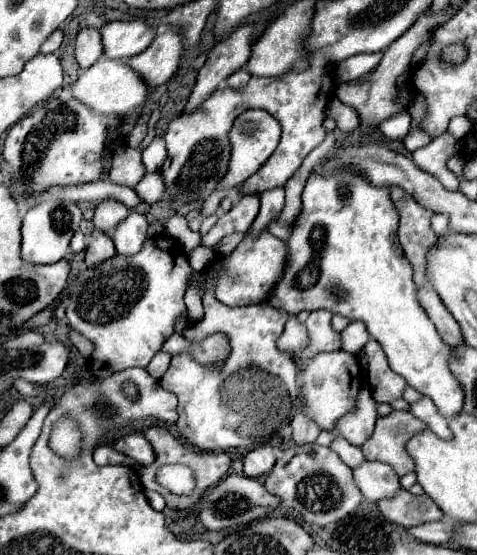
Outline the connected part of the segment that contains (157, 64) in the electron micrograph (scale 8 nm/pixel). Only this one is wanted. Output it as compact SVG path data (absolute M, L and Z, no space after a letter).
M166 29L162 35L150 43L148 49L128 59L128 65L148 81L148 89L156 89L164 85L174 71L178 69L178 61L182 55L182 37L176 29Z

